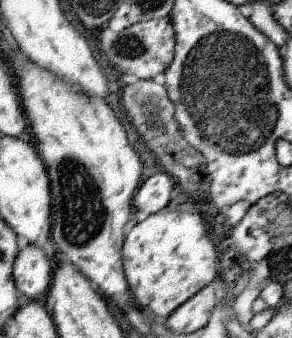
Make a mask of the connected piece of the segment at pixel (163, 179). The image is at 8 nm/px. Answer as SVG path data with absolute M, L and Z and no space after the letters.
M165 172L149 174L147 180L137 190L137 196L133 198L133 206L137 212L145 212L149 216L157 214L175 196L175 192L177 192L175 188L177 186L169 174L165 174Z

